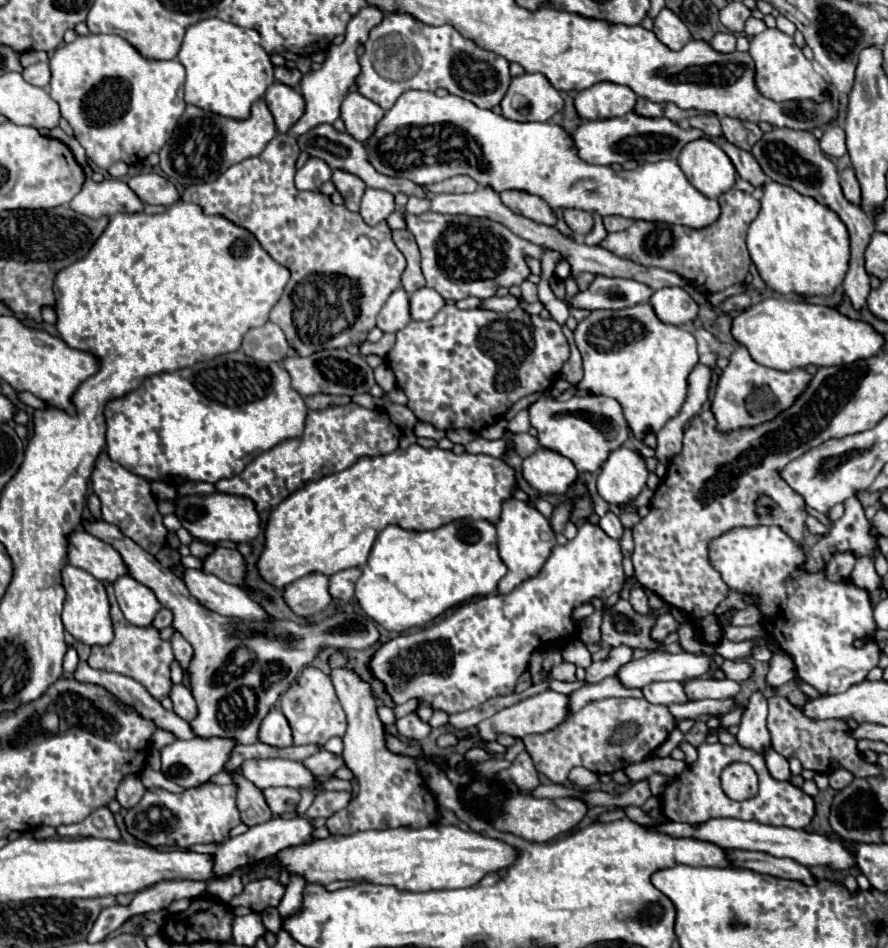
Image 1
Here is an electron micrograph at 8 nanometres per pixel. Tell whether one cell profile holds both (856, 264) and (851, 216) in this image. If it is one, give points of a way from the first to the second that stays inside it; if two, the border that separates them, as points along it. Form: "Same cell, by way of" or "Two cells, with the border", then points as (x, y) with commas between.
Same cell, by way of (857, 240)

